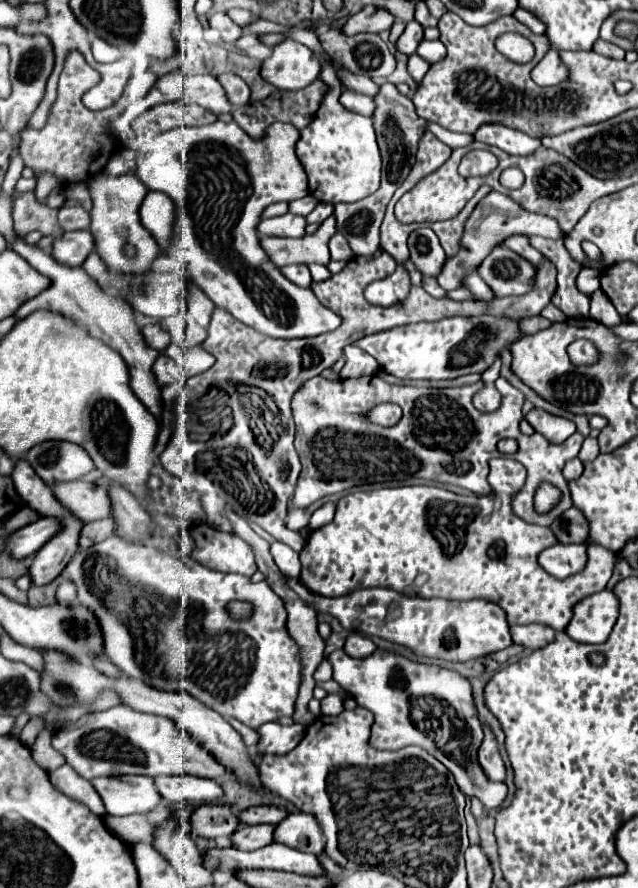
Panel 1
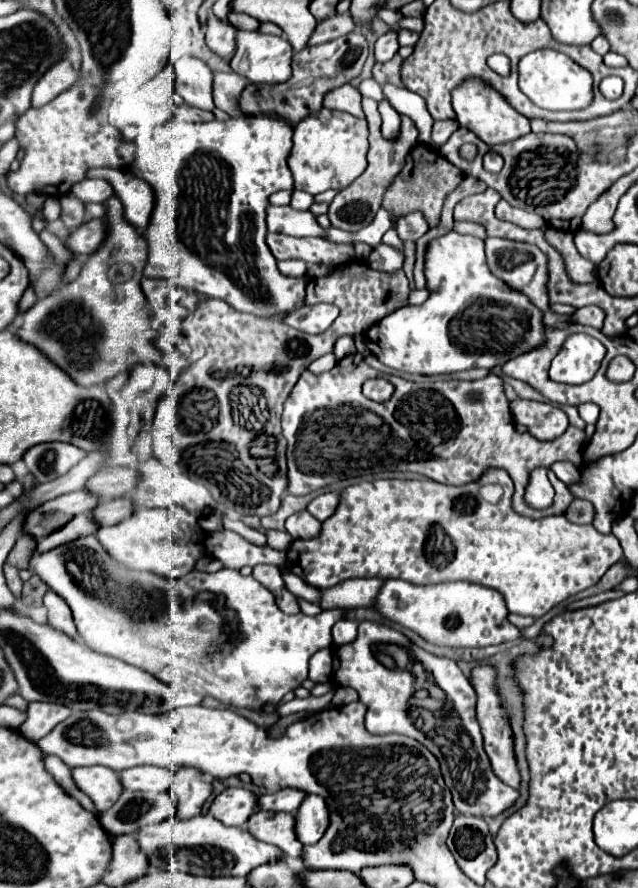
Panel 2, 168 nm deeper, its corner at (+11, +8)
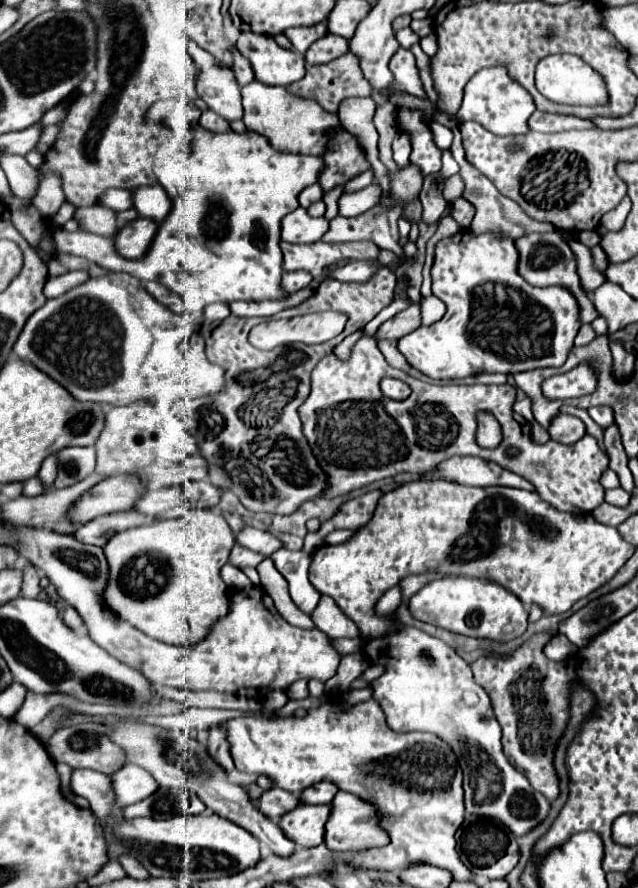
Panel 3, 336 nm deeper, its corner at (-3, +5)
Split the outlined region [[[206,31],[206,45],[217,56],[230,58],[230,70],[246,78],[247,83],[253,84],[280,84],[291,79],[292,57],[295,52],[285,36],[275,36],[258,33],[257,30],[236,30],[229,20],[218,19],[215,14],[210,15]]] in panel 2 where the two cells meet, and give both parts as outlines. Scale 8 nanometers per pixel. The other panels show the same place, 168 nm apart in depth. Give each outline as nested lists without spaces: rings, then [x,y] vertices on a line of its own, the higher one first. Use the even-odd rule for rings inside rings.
[[[215,14],[210,15],[206,31],[206,45],[217,54],[217,56],[232,58],[236,48],[236,29],[229,20],[218,19]]]
[[[236,30],[236,48],[230,58],[230,70],[246,78],[247,83],[280,84],[291,79],[292,57],[295,50],[285,36],[258,33],[257,30]]]

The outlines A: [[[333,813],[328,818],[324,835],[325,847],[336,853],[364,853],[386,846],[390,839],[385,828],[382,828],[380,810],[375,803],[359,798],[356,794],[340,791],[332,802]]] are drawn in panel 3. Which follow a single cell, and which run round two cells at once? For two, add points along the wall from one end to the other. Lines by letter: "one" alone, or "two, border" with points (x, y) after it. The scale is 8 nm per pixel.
A: one

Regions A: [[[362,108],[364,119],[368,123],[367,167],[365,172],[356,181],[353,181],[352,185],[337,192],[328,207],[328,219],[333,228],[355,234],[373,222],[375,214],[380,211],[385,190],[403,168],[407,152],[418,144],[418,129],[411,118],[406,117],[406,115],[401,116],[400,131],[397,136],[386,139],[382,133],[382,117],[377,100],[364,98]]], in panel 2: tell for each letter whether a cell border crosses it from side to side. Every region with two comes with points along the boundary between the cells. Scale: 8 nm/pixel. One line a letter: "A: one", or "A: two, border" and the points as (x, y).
A: one

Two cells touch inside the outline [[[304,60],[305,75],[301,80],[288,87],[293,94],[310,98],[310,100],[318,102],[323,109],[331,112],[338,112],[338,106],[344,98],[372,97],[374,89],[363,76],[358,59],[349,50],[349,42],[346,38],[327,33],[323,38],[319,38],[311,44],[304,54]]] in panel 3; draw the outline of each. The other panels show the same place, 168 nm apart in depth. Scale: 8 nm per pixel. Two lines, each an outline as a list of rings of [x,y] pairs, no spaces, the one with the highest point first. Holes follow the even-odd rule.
[[[327,33],[323,38],[313,42],[306,51],[304,54],[305,65],[306,67],[326,65],[349,52],[349,42],[346,38]]]
[[[351,51],[342,57],[335,58],[334,61],[326,65],[306,67],[306,73],[303,78],[290,84],[288,89],[293,94],[318,102],[323,109],[331,112],[338,112],[338,106],[344,98],[372,97],[372,90],[374,90],[369,81],[363,76],[358,59],[354,57]]]

